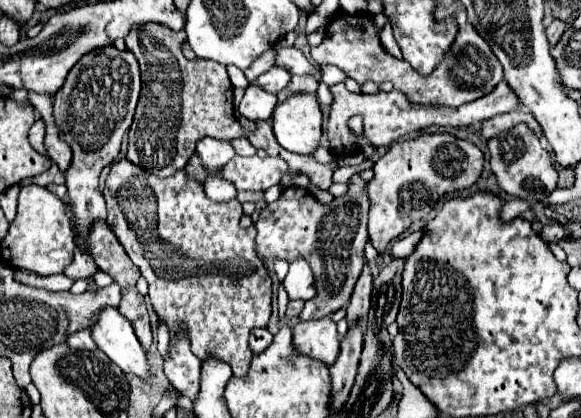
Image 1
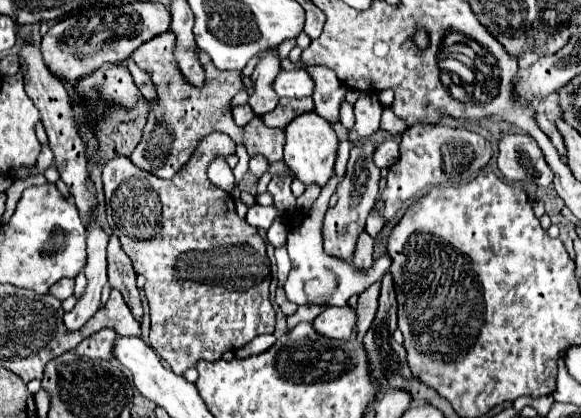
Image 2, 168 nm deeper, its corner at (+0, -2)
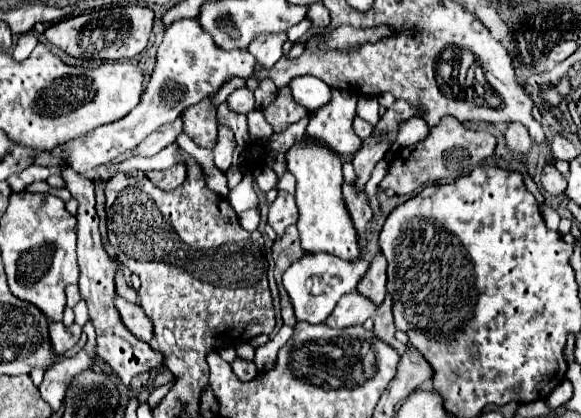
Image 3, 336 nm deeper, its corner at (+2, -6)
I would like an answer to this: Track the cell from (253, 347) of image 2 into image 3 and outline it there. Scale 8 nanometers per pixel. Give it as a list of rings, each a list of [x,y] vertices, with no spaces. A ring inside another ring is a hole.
[[[235,357],[235,361],[231,363],[231,367],[233,367],[235,375],[237,375],[241,381],[249,381],[249,379],[253,379],[253,377],[257,375],[255,363],[253,363],[253,361],[247,361],[247,359],[243,359],[243,357]]]

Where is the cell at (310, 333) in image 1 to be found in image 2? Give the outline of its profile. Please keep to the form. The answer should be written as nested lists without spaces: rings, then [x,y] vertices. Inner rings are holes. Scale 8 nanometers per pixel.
[[[327,307],[317,315],[313,327],[331,339],[349,339],[357,323],[357,313],[353,307]]]

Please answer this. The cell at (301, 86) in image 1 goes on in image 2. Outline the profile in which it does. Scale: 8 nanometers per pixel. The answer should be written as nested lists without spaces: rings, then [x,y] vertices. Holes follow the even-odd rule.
[[[305,97],[305,99],[279,99],[277,107],[269,113],[263,115],[263,121],[275,127],[285,127],[289,125],[297,115],[303,115],[307,111],[313,111],[313,99]],[[285,123],[285,125],[279,125]]]

